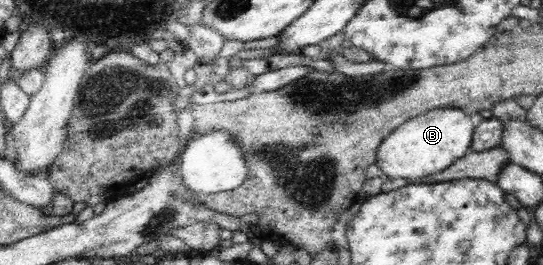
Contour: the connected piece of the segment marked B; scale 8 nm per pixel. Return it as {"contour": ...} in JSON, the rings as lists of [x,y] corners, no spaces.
{"contour":[[[437,107],[419,112],[399,124],[382,140],[377,149],[376,164],[386,178],[415,183],[419,179],[439,174],[469,151],[473,131],[480,115],[469,115],[455,107]]]}

